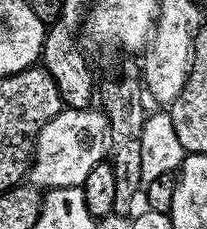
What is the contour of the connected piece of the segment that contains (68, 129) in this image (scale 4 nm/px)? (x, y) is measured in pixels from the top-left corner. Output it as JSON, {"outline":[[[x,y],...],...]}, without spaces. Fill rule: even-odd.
{"outline":[[[93,106],[88,108],[62,107],[61,112],[55,114],[51,118],[51,122],[47,122],[47,126],[43,126],[43,130],[39,130],[37,142],[33,145],[33,159],[27,173],[28,183],[42,190],[80,187],[87,178],[87,174],[91,174],[91,170],[95,170],[95,166],[99,166],[106,159],[108,147],[109,123],[104,112]]]}

